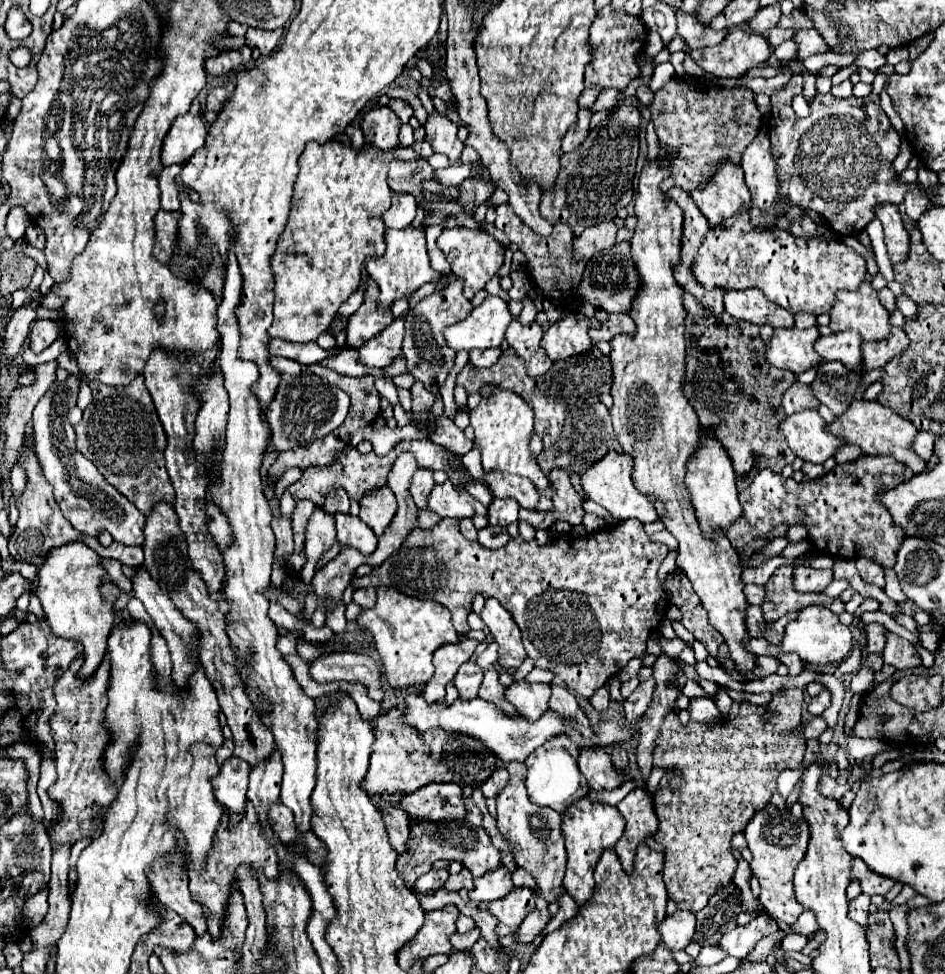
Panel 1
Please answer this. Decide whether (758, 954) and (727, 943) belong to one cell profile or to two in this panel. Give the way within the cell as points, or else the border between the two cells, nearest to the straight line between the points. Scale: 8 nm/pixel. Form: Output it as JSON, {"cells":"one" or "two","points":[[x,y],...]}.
{"cells":"two","points":[[748,957],[752,949],[758,944],[758,941],[773,935],[779,930]]}

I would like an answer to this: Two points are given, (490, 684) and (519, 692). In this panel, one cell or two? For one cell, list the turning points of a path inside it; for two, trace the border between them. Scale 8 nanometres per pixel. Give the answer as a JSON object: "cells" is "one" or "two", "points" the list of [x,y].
{"cells":"two","points":[[507,688],[506,697],[510,703],[516,706],[521,716]]}

